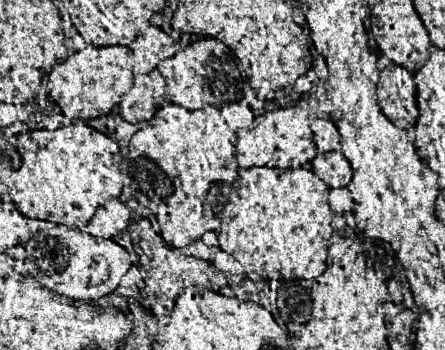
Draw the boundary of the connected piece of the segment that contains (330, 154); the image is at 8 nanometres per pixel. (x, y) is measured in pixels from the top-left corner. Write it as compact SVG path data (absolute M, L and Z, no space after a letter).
M338 149L318 153L312 159L312 171L328 187L344 187L352 179L352 167L350 167L348 159Z

